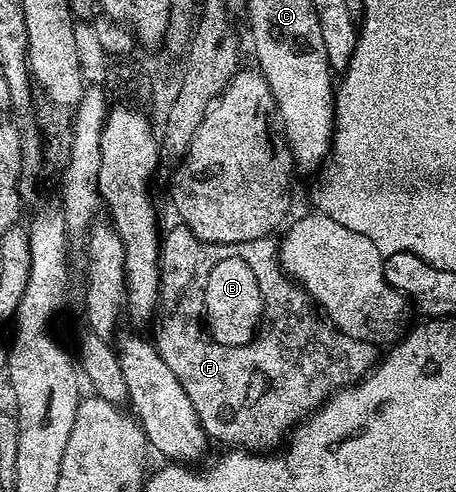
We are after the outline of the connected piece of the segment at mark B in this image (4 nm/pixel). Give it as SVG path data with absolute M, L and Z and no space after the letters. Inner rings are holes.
M225 256L215 262L215 266L211 266L211 274L207 274L205 283L203 323L215 342L231 346L251 342L257 335L264 310L257 269L248 260L238 256Z

